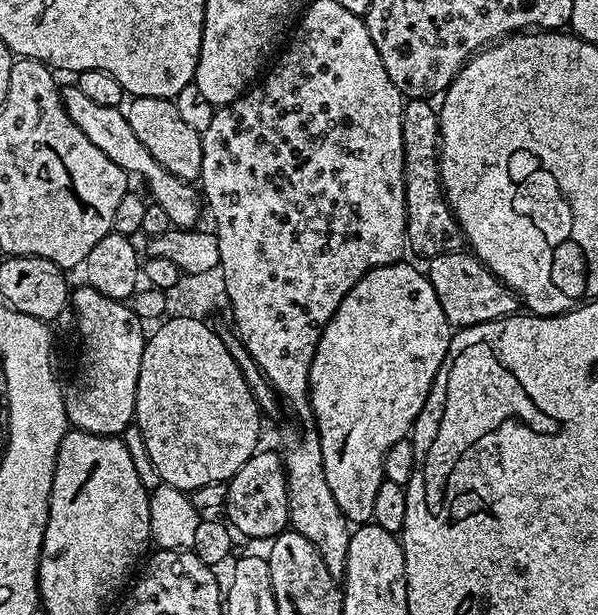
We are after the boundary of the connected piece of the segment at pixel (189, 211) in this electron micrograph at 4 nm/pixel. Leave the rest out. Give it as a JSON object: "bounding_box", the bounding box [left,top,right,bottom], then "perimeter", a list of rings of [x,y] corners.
{"bounding_box":[61,85,203,229],"perimeter":[[[69,85],[69,88],[66,86],[62,90],[61,100],[65,112],[69,114],[71,121],[75,121],[75,125],[79,125],[83,137],[87,137],[91,145],[103,149],[103,153],[107,153],[107,157],[111,157],[111,161],[115,161],[119,169],[133,177],[138,175],[145,182],[146,189],[153,194],[152,202],[158,203],[167,213],[174,228],[193,229],[198,226],[197,218],[200,217],[201,211],[203,215],[203,199],[198,188],[188,179],[180,179],[167,173],[167,169],[163,169],[163,165],[159,165],[159,161],[155,161],[155,157],[147,153],[147,145],[143,145],[143,141],[135,137],[135,129],[131,129],[121,107],[98,105],[96,101],[89,100],[75,85]]]}

